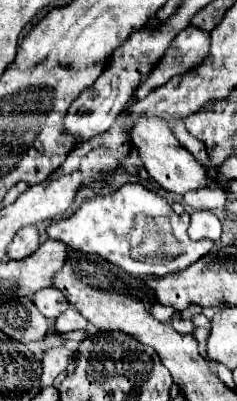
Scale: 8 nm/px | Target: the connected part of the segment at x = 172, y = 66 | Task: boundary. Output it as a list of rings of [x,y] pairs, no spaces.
[[[192,25],[184,29],[184,33],[178,33],[176,41],[172,41],[164,57],[158,61],[156,69],[152,69],[152,73],[144,81],[140,81],[134,97],[144,99],[152,89],[164,85],[172,75],[184,73],[184,69],[192,69],[192,65],[196,65],[200,57],[208,53],[208,45],[208,33]]]

